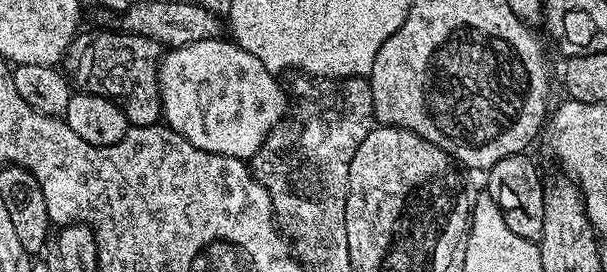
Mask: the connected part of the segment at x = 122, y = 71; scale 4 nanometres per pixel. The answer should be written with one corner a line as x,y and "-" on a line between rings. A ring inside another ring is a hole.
112,29
77,32
64,52
62,69
80,91
109,97
120,106
133,126
155,125
161,120
160,58
162,46
153,37

